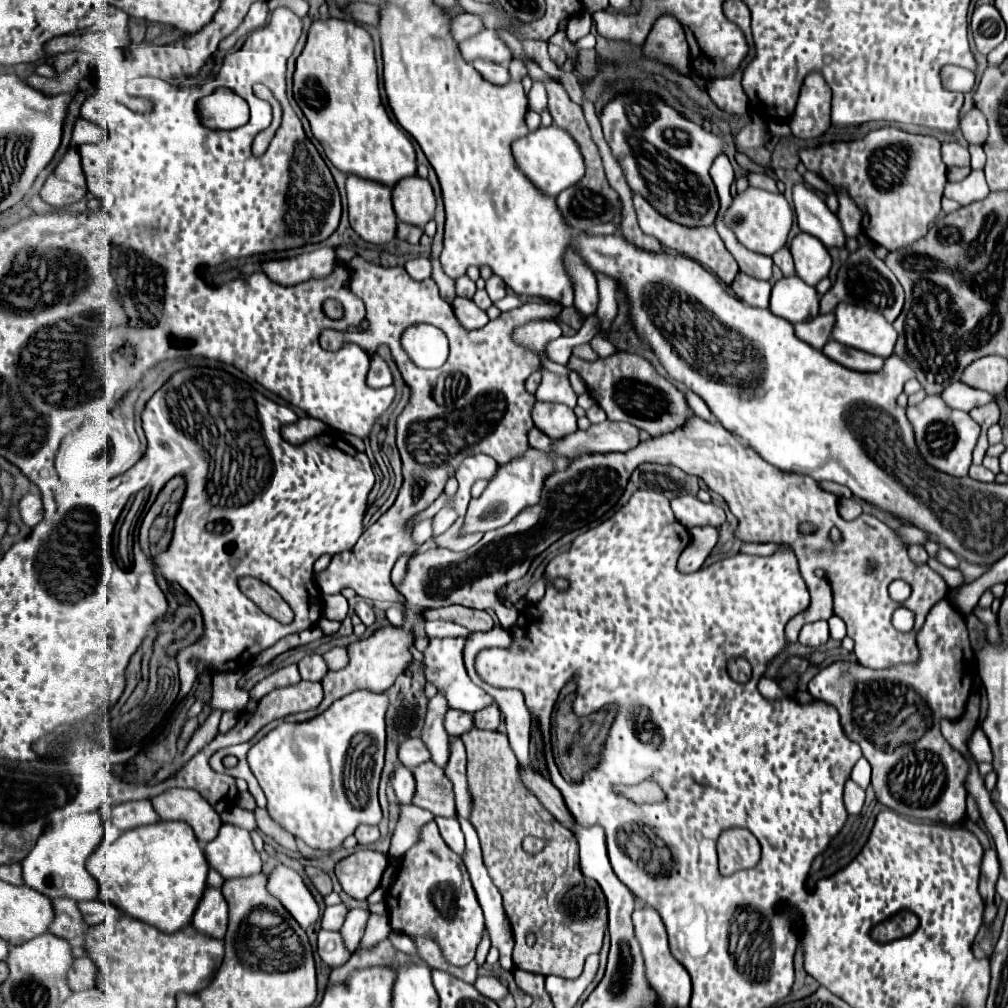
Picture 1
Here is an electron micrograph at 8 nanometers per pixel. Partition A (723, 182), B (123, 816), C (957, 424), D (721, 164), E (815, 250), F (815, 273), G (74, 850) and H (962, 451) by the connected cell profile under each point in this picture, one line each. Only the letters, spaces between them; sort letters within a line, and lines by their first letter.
A D
B
C H
E F
G

